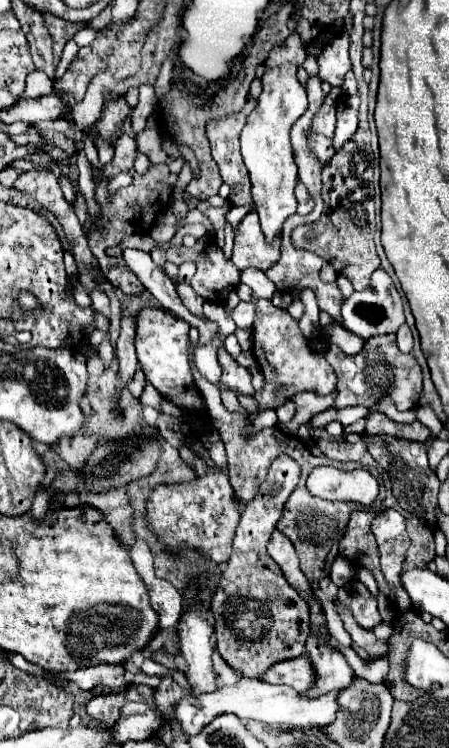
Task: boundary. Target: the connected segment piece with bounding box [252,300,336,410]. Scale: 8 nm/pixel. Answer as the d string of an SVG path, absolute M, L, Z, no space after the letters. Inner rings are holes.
M272 300L256 302L256 320L254 320L254 346L252 354L266 378L264 390L256 392L256 402L260 408L278 408L298 392L314 392L326 396L336 390L336 376L322 354L310 350L308 340L304 338L298 322L282 308L276 308ZM276 390L282 390L278 394Z

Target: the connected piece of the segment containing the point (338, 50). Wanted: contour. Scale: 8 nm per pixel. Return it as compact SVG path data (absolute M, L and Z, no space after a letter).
M348 34L332 38L326 46L322 56L318 58L320 66L320 78L328 80L332 86L342 86L344 76L350 70L350 58L348 58Z

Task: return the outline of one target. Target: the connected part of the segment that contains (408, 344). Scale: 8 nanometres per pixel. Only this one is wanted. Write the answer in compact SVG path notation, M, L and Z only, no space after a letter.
M402 324L400 330L396 332L396 338L398 338L398 348L400 352L412 352L412 332L408 328L408 324Z

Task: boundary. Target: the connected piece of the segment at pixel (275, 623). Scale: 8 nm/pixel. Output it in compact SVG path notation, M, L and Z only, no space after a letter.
M280 454L266 480L258 486L258 494L244 506L234 536L232 556L226 572L220 576L218 590L212 598L216 618L216 650L242 676L260 678L272 664L304 654L304 642L310 636L308 602L286 582L280 566L270 558L266 542L276 528L288 496L300 478L300 466L286 454Z

